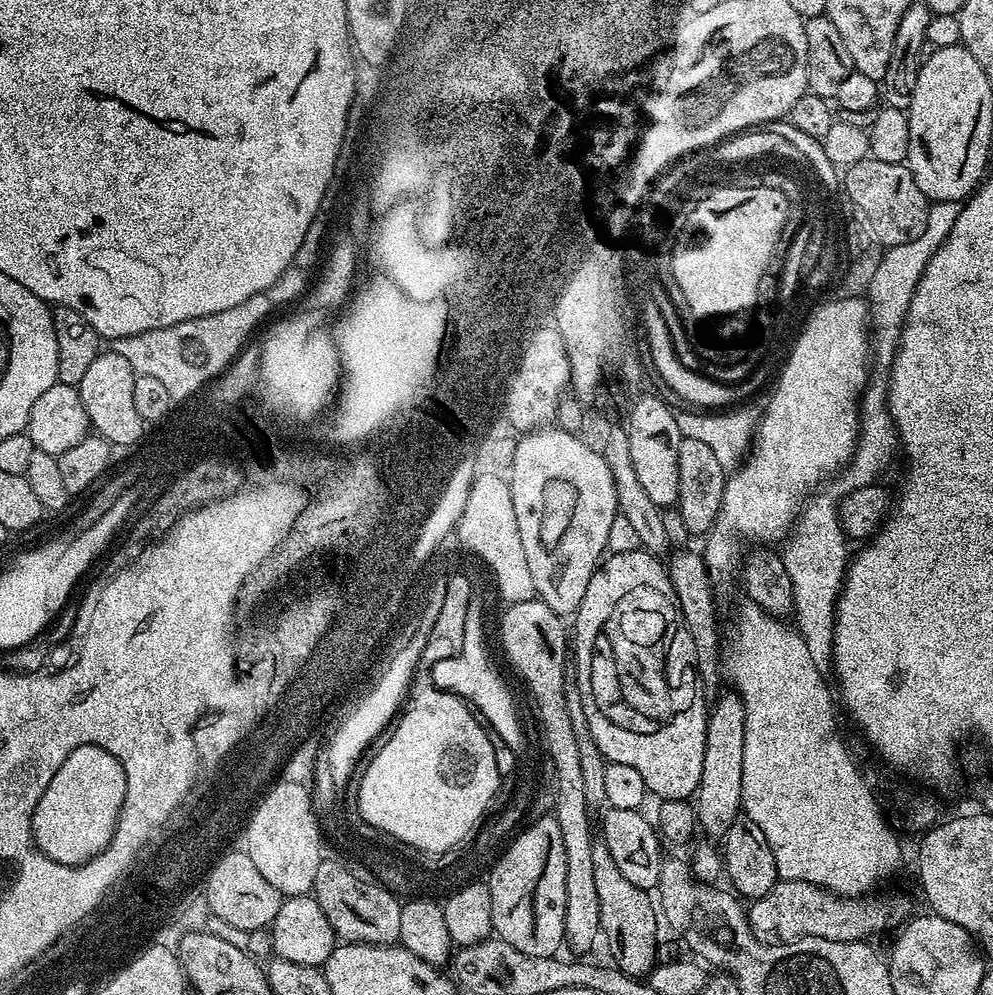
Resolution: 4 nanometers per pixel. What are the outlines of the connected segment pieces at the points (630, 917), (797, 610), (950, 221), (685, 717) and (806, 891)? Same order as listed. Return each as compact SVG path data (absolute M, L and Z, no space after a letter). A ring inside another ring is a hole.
M603 838L593 839L592 853L594 854L594 887L598 890L598 902L600 903L600 931L605 937L608 935L608 948L612 951L613 958L616 959L613 960L615 967L628 976L647 977L658 963L658 957L656 957L657 905L645 889L634 886L634 882L630 882L630 878L626 878L626 874L622 874L622 870L614 866L614 858L610 858L610 850Z
M820 512L816 520L803 520L799 521L798 529L800 528L804 536L793 535L783 545L785 548L782 549L782 555L786 574L790 576L790 586L794 592L794 627L806 642L806 647L810 649L810 658L814 658L814 666L818 666L820 672L828 674L832 672L836 599L844 586L846 561L850 552L844 549L846 537L841 531L839 519L833 513L831 516L828 512Z
M937 200L929 203L926 230L922 230L922 234L918 234L918 238L914 238L914 242L902 242L902 246L887 249L880 256L878 266L874 270L874 278L866 293L866 299L870 305L870 320L880 320L880 324L884 324L884 328L888 328L888 340L892 340L892 332L896 332L896 324L904 327L910 298L914 294L930 258L950 234L960 209L961 205L955 200Z
M643 550L611 553L590 578L580 608L574 613L575 620L575 691L603 759L638 770L645 789L661 801L688 800L702 778L710 708L696 672L694 642L690 631L684 627L683 614L661 557Z
M777 879L776 884L768 893L753 899L747 905L748 925L752 931L764 938L775 938L780 942L797 940L803 936L826 938L830 942L850 942L851 940L867 941L868 936L876 936L887 928L899 929L909 919L908 900L904 896L896 896L893 900L868 900L867 895L838 896L826 888L819 888L810 882Z

